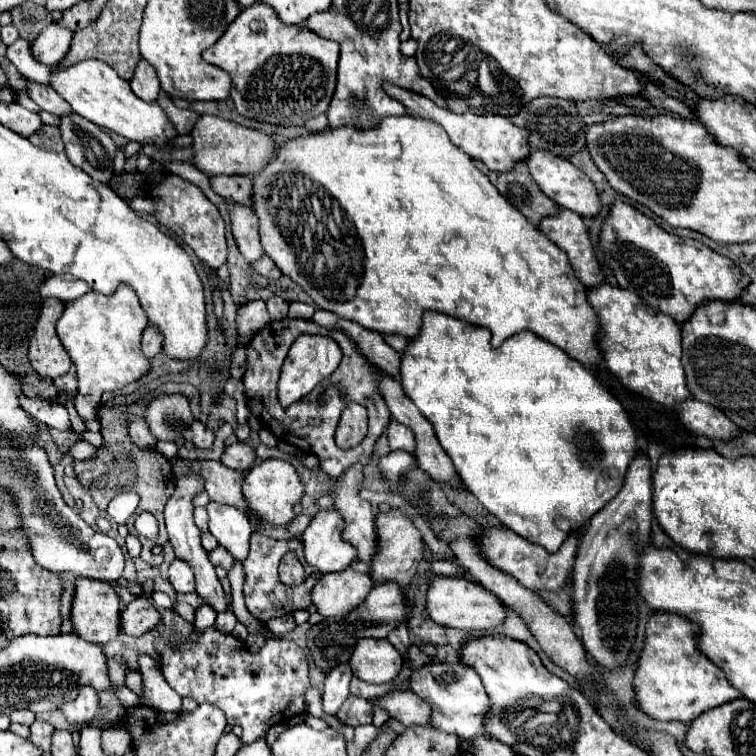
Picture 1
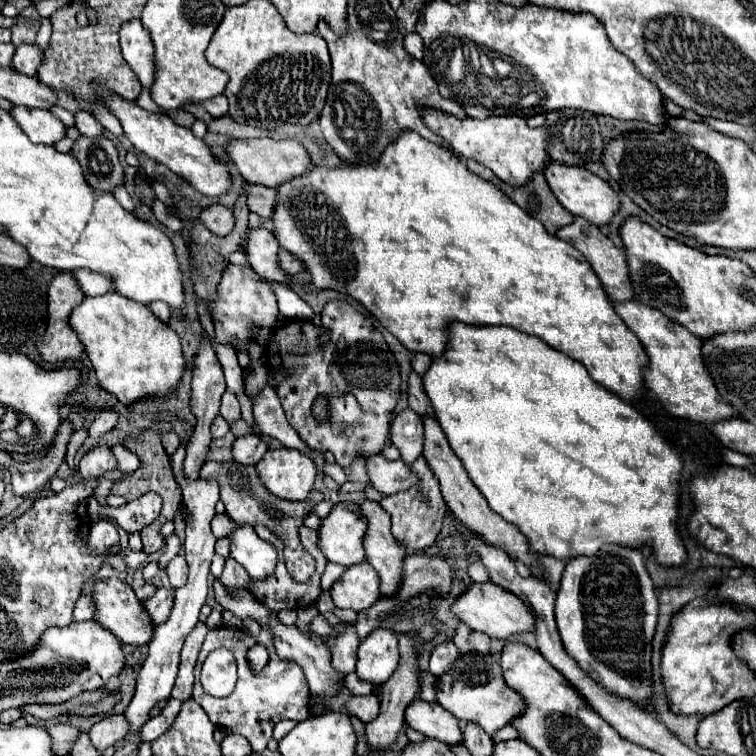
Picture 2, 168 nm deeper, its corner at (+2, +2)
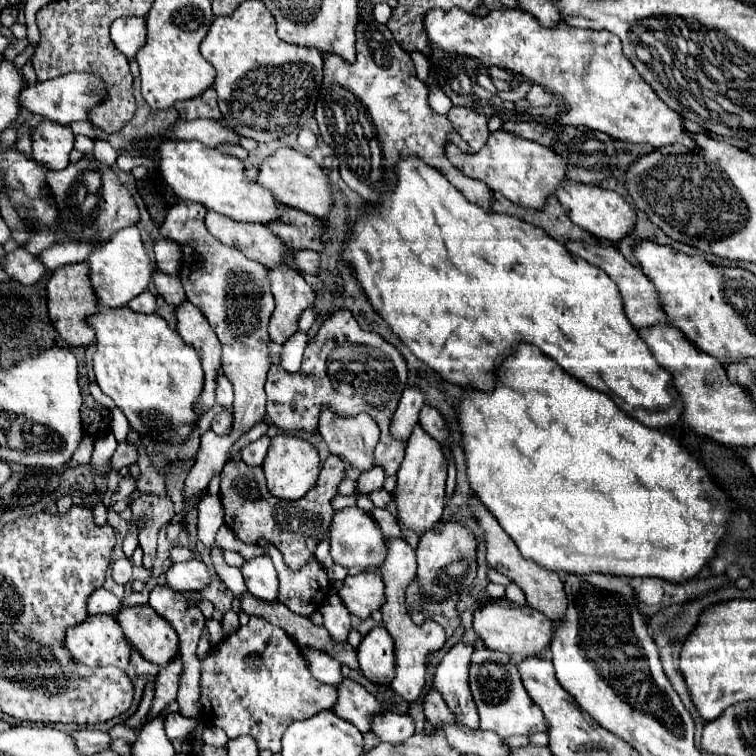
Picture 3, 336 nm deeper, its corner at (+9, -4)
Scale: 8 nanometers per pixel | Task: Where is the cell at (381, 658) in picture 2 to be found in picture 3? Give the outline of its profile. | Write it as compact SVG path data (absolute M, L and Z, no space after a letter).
M384 626L372 628L358 646L360 670L370 682L390 684L394 680L394 640Z

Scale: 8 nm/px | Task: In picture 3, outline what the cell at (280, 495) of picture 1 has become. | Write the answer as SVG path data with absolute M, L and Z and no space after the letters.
M280 434L272 438L272 444L268 448L266 460L264 460L264 472L266 472L266 480L268 480L268 490L278 496L278 498L286 498L286 500L296 500L302 498L302 494L306 494L320 472L320 456L318 450L314 448L314 444L310 444L304 438L298 436L290 436L290 434Z

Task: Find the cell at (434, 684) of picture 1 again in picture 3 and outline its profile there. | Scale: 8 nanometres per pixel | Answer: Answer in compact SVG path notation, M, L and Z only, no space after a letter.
M478 646L472 658L472 666L470 666L470 688L472 688L472 696L480 714L482 730L502 734L502 738L516 736L516 734L530 736L534 732L548 730L548 722L542 710L528 696L526 688L522 686L522 678L516 668L516 662L508 654Z

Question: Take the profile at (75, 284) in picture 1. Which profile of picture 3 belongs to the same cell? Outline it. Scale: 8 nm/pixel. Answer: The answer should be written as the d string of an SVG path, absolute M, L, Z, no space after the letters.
M136 226L118 230L110 238L110 242L106 242L102 248L90 254L90 278L92 278L92 286L96 290L98 302L108 308L126 306L132 298L148 290L150 278L152 278L152 264Z

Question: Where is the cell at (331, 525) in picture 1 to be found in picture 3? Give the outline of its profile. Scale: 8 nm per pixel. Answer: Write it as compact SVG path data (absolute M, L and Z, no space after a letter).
M344 508L334 516L334 526L330 528L330 554L336 564L352 568L352 566L382 566L386 558L386 536L382 534L378 522L360 508Z

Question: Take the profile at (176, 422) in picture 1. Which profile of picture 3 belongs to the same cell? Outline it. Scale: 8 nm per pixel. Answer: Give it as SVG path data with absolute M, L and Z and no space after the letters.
M222 410L220 414L216 414L214 416L214 420L212 420L212 430L216 432L216 434L222 434L222 436L226 436L226 434L230 434L232 432L232 410Z

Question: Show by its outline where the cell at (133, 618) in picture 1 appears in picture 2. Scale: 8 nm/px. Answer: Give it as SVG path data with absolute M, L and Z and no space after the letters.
M159 588L153 598L143 602L143 608L147 610L155 626L159 626L169 618L171 606L173 606L173 590L165 590L165 588Z

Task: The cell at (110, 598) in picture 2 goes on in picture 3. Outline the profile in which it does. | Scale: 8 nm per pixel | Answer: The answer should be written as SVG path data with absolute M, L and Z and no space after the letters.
M150 606L122 608L116 616L130 644L148 660L166 666L178 656L176 630Z

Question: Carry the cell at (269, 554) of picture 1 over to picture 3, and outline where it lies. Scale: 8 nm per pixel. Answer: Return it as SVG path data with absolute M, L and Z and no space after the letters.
M260 542L260 546L268 550L268 556L276 566L280 578L280 602L286 604L294 614L310 616L330 590L326 570L320 566L316 558L310 558L306 566L302 566L300 570L290 570L284 564L284 558L278 552L278 548L270 546L268 542Z

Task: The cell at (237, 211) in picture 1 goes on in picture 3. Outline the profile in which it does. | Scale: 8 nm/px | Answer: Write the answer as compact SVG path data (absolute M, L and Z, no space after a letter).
M290 266L270 268L270 282L276 310L270 318L268 330L272 342L284 344L294 332L298 332L300 314L314 304L316 292L306 284L302 274Z

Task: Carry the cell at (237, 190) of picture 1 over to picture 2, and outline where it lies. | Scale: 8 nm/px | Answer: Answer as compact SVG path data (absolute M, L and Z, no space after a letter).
M243 184L243 192L247 196L247 208L249 212L259 214L261 218L269 218L273 214L275 204L275 188L259 186L259 184Z

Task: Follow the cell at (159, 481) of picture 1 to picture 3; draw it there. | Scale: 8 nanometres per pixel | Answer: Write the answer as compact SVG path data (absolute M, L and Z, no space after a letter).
M144 494L130 504L132 522L144 520L144 526L138 532L140 548L144 550L144 568L152 570L156 560L156 538L158 530L174 518L174 504L168 496L152 496Z

